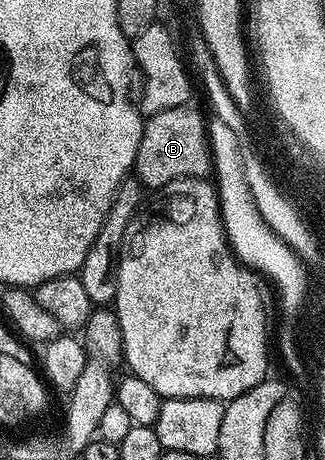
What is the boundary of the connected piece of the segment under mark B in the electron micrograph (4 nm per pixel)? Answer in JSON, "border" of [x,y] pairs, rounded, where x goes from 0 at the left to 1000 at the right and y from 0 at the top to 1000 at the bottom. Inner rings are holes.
{"border":[[[597,230],[520,235],[458,254],[437,272],[431,317],[406,367],[425,398],[452,411],[483,413],[569,383],[643,385],[652,374],[652,337],[637,272]]]}

